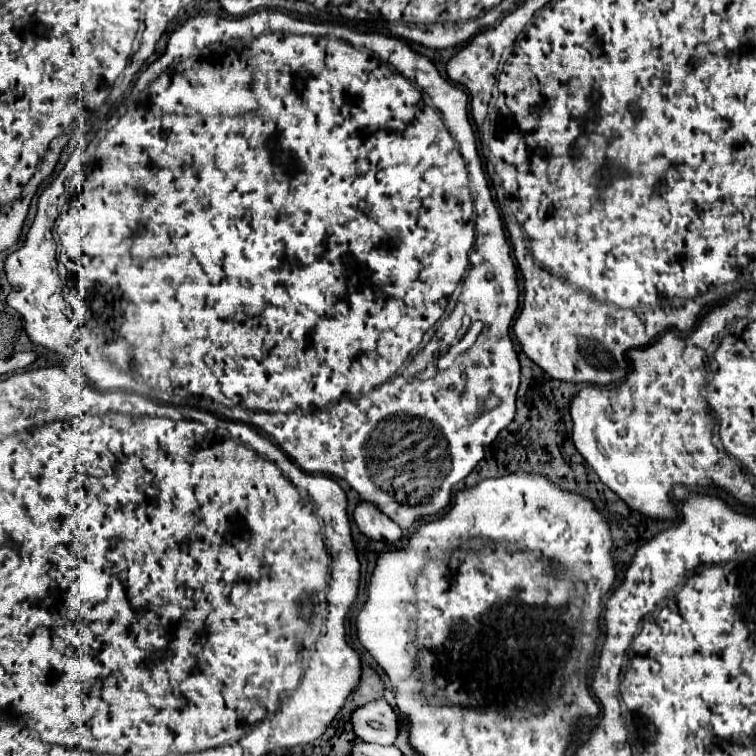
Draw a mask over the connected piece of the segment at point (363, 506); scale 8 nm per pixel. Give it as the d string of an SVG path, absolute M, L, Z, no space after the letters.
M361 500L353 510L353 518L359 530L373 540L397 542L401 538L401 528L393 520L385 518L385 514L371 502Z

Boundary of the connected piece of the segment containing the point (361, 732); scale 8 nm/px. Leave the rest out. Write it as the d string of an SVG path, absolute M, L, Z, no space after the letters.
M373 700L351 714L353 732L363 742L375 742L381 746L391 746L399 732L399 718L393 708L383 700Z

